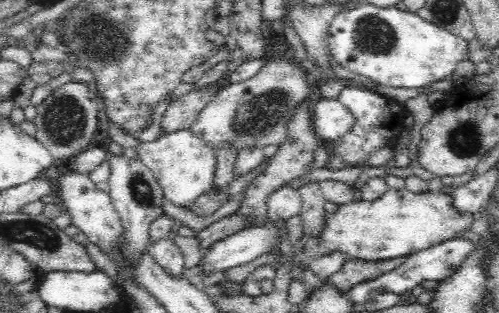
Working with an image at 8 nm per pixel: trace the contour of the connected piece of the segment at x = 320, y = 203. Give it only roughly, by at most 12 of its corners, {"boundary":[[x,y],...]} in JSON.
{"boundary":[[319,182],[302,183],[303,231],[319,230],[329,208]]}

